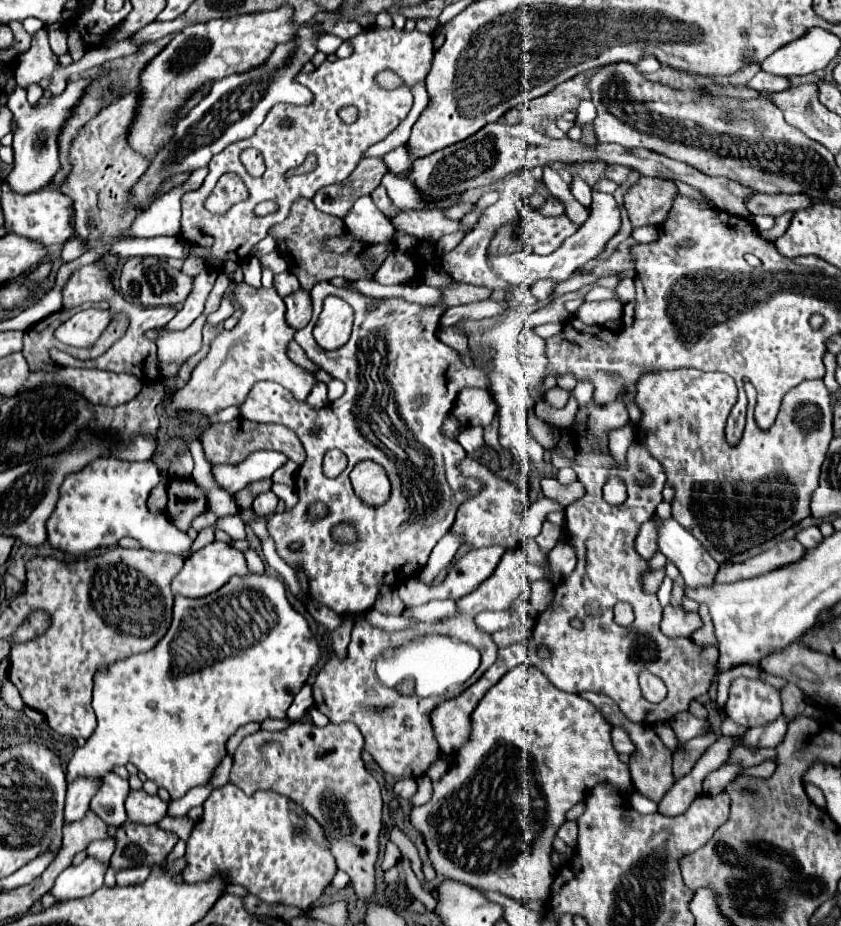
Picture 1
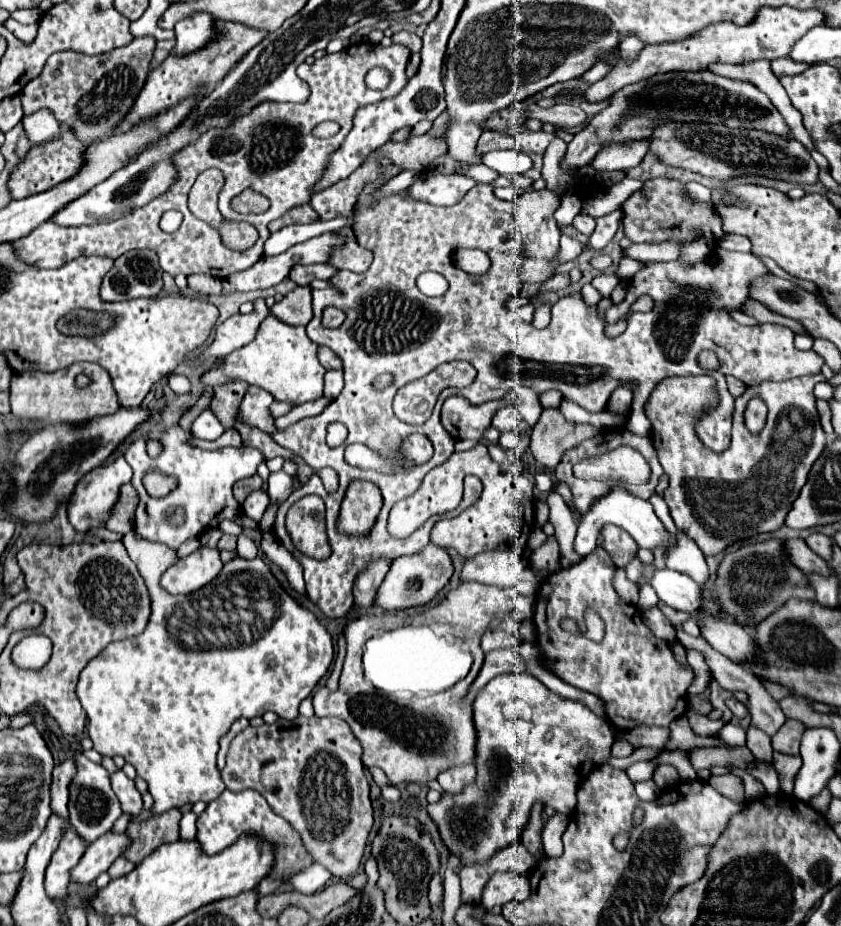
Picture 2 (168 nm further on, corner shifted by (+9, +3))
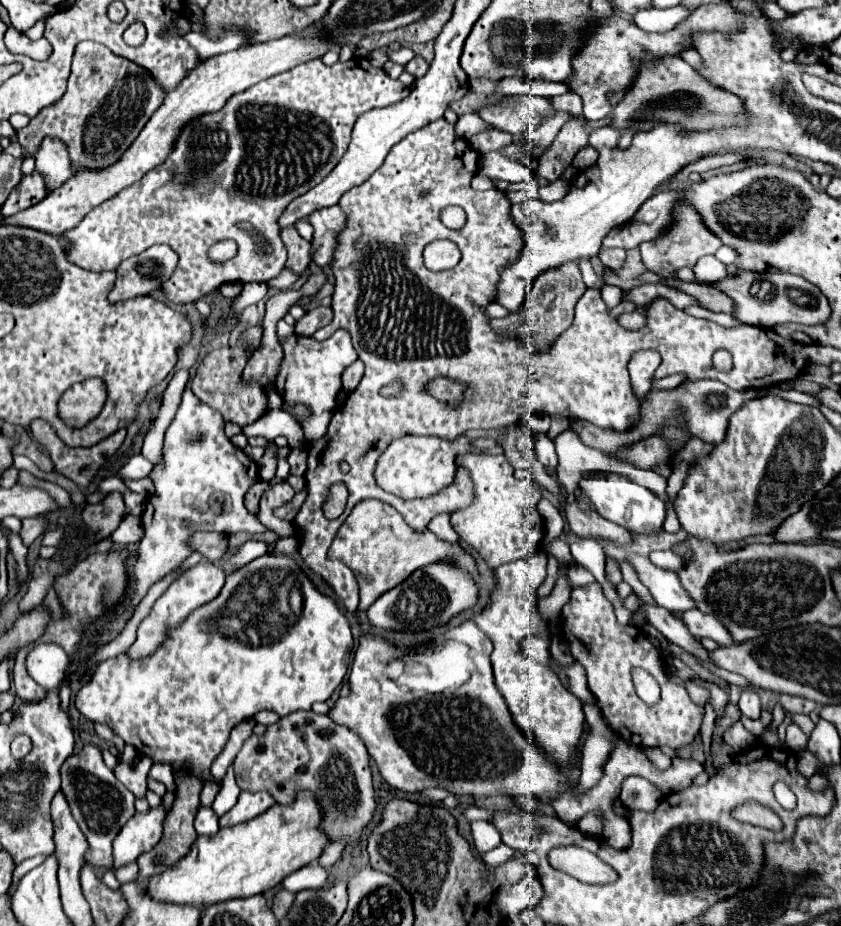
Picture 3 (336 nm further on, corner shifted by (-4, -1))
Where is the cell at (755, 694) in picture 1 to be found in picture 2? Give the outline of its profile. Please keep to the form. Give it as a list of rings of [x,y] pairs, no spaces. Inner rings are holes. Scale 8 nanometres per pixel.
[[[731,696],[729,700],[727,700],[727,708],[733,712],[733,716],[735,718],[739,718],[739,720],[743,720],[745,716],[747,716],[747,706],[743,704],[743,702],[739,702],[735,696]]]

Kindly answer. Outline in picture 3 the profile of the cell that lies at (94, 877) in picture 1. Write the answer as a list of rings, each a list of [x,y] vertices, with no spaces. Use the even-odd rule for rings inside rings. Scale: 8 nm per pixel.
[[[164,804],[150,808],[148,812],[136,812],[122,828],[114,840],[114,868],[120,868],[128,862],[134,862],[142,852],[154,848],[162,836],[162,824],[168,810]]]

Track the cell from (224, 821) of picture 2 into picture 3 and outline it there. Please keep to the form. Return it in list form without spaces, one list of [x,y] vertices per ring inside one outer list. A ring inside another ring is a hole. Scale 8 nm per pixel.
[[[244,790],[240,794],[236,806],[220,818],[220,828],[234,826],[238,822],[248,822],[248,820],[260,816],[262,812],[266,812],[272,804],[274,804],[274,798],[268,796],[268,792],[246,792]]]

